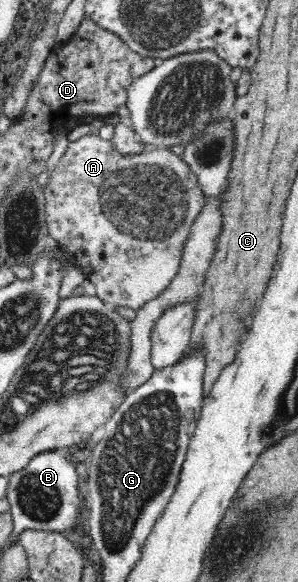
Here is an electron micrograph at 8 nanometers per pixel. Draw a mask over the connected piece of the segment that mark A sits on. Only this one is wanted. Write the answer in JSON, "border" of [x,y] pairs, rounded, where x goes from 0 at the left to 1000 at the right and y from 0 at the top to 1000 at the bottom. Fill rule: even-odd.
{"border":[[[285,232],[255,242],[228,246],[221,259],[201,278],[168,296],[164,314],[144,325],[151,333],[151,366],[158,393],[168,407],[188,414],[188,423],[215,430],[228,443],[289,471],[295,483],[309,483],[322,493],[326,509],[356,522],[433,527],[466,533],[500,517],[523,514],[574,488],[591,476],[617,442],[617,421],[631,416],[631,405],[641,400],[644,387],[678,366],[688,356],[688,337],[674,330],[658,301],[631,287],[631,282],[597,266],[584,265],[570,254],[500,253],[466,263],[413,266],[386,254],[369,242],[349,242],[329,232]]]}

